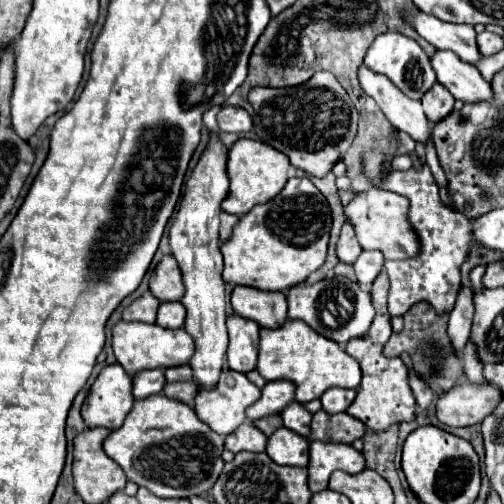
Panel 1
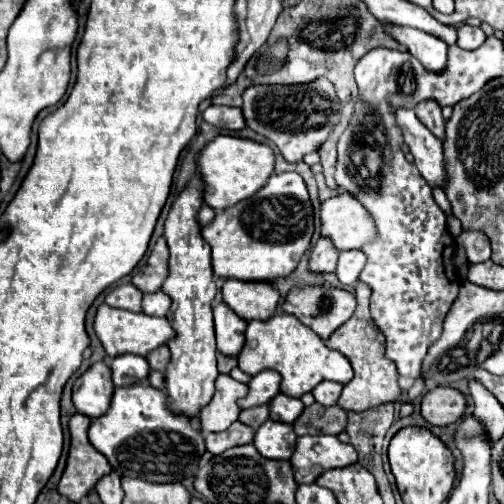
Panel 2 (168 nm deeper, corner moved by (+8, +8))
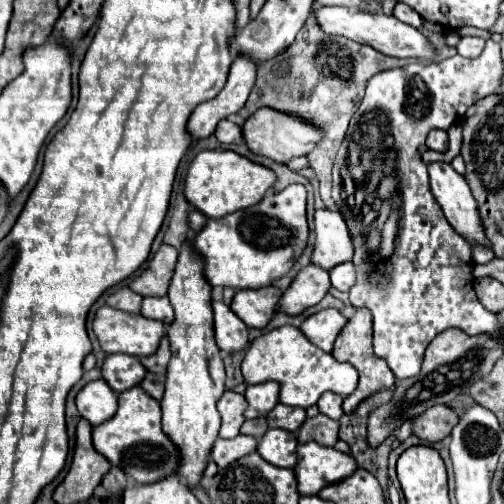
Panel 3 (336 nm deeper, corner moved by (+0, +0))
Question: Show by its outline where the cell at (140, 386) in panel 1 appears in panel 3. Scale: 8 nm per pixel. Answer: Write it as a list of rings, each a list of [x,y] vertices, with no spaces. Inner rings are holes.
[[[106,354],[102,364],[102,378],[114,392],[124,392],[134,388],[146,376],[146,368],[136,360],[136,356],[110,356]]]

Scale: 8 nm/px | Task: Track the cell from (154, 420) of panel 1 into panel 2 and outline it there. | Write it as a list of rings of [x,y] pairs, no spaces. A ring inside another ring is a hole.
[[[134,384],[134,386],[116,388],[110,410],[104,416],[92,420],[88,436],[90,436],[92,446],[108,458],[108,462],[118,474],[128,476],[128,478],[142,478],[152,484],[182,482],[188,476],[196,476],[200,458],[206,452],[202,432],[192,424],[188,416],[174,412],[168,404],[168,396],[162,390],[152,388],[150,384]]]

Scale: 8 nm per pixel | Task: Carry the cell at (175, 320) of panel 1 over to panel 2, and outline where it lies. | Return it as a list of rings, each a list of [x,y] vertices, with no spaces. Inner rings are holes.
[[[154,292],[154,294],[144,294],[142,300],[142,310],[148,316],[166,316],[170,310],[170,296],[164,292]]]

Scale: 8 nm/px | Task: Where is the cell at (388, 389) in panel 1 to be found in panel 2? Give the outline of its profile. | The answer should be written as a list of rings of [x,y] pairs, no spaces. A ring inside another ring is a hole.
[[[358,282],[354,294],[358,300],[358,308],[354,316],[330,336],[326,346],[342,352],[354,368],[354,378],[348,384],[344,384],[338,406],[344,408],[346,412],[364,412],[364,410],[370,410],[382,404],[394,404],[400,398],[402,390],[398,386],[396,364],[392,364],[384,356],[384,338],[380,336],[380,332],[376,332],[376,324],[372,324],[372,316],[368,316],[368,304],[370,304],[368,286]]]

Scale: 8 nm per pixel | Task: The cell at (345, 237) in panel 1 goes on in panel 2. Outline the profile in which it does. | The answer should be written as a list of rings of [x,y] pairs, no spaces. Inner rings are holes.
[[[320,238],[312,248],[310,270],[314,270],[314,272],[334,272],[336,270],[336,256],[340,256],[340,252],[336,252],[336,248],[332,248],[332,240]]]

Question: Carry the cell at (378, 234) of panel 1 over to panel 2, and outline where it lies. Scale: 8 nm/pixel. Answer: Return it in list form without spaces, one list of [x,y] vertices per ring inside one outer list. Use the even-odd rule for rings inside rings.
[[[340,192],[334,198],[322,202],[322,236],[332,238],[338,250],[354,250],[362,248],[368,240],[376,240],[376,226],[372,224],[372,216],[368,216],[366,208],[352,196],[350,192]]]

